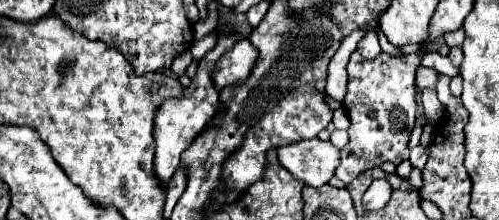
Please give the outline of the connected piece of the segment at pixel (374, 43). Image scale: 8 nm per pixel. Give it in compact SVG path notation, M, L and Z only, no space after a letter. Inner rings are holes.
M369 31L357 45L357 51L365 57L365 59L375 59L379 53L381 53L381 47L379 47L379 41L377 41L377 33L375 31Z

